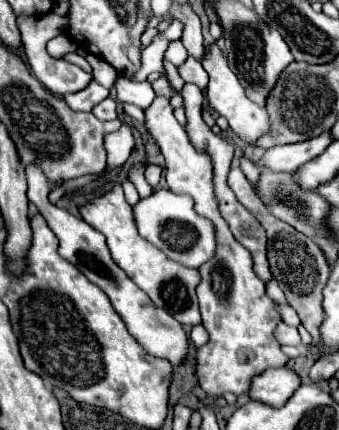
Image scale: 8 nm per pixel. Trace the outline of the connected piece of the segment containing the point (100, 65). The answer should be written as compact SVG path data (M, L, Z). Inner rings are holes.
M86 55L86 61L92 65L92 71L94 71L94 79L100 83L100 85L104 85L104 87L112 87L112 83L114 83L114 77L118 77L118 73L108 65L108 63L104 63L100 57L96 57L96 55Z

